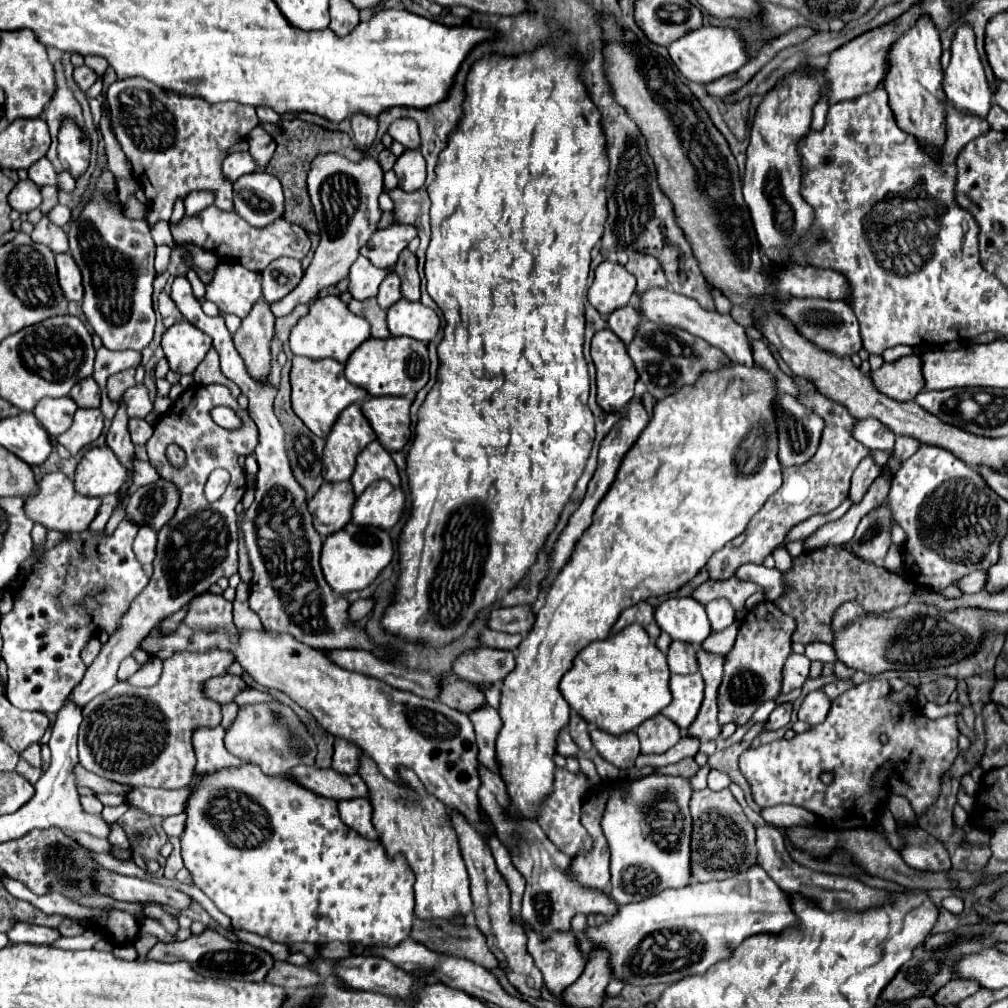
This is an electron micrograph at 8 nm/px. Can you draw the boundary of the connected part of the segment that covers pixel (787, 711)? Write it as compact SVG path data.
M792 704L776 706L776 710L770 714L770 718L768 718L766 724L764 724L764 732L784 728L784 726L790 722L790 714L792 714Z

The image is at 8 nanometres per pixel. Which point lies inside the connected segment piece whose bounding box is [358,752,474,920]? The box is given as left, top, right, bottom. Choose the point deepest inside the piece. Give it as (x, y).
(408, 819)

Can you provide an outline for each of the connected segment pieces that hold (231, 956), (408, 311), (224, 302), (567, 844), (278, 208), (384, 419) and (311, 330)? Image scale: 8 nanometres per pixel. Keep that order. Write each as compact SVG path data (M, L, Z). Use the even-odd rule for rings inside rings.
M206 928L200 934L192 934L184 942L158 942L142 960L156 960L156 962L178 962L186 960L198 974L208 978L230 978L230 980L250 980L250 982L262 982L268 974L268 970L274 964L274 958L250 944L230 940L216 932L214 928Z
M402 298L388 310L388 330L392 336L410 336L430 342L440 330L440 318L432 308Z
M220 264L214 280L206 286L206 298L212 300L220 312L246 318L262 298L260 274L240 264Z
M556 768L556 780L554 780L554 792L546 800L546 804L540 808L538 824L544 828L546 836L570 858L578 852L584 852L584 842L588 840L588 832L584 832L580 824L580 808L582 808L582 792L586 790L586 778L584 774L570 774L568 770Z
M252 172L234 182L234 210L248 224L266 228L284 214L284 194L278 178Z
M380 396L368 398L362 404L362 412L372 424L378 440L388 452L398 452L410 440L410 402L406 398Z
M328 294L324 298L316 298L310 304L310 312L296 324L296 328L290 334L290 348L294 354L308 356L314 360L334 358L346 362L346 358L368 338L370 338L368 320L352 314L348 306L340 300L340 296Z

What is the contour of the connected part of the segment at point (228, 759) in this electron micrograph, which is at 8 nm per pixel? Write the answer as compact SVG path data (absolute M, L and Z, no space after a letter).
M198 726L192 732L192 746L198 758L198 764L196 764L198 778L206 772L216 772L220 768L230 768L230 766L240 764L240 760L224 748L224 728L222 726L216 726L216 728Z

